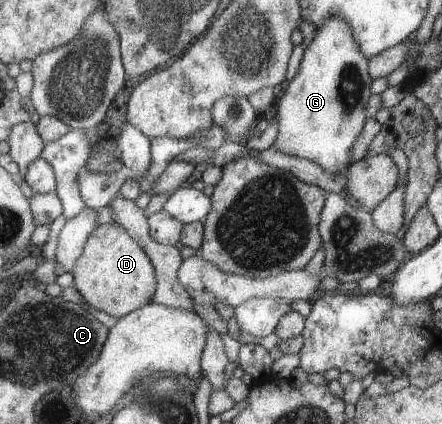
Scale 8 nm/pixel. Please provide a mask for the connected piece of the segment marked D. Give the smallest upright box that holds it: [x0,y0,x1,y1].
[71,221,158,319]

